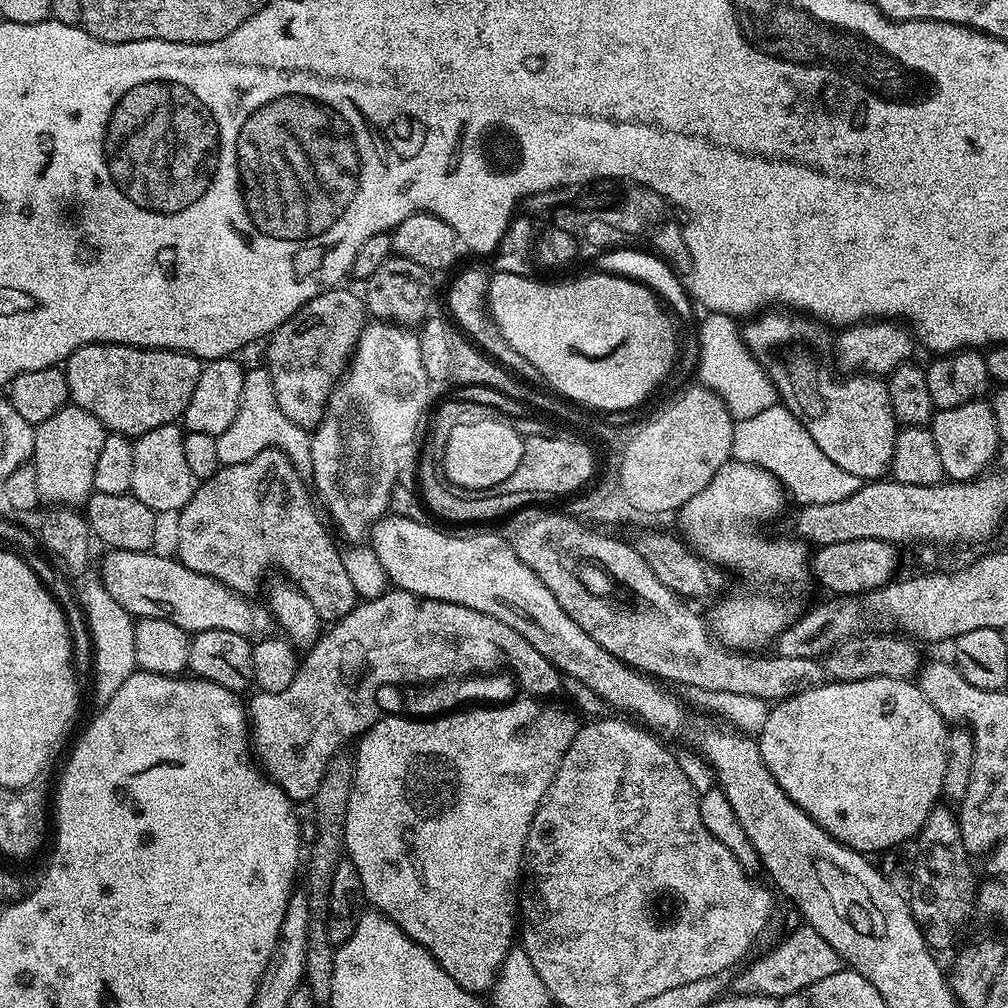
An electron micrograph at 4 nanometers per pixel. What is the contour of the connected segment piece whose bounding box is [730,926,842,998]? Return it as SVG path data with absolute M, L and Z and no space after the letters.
M799 926L777 948L766 953L740 973L736 981L731 981L733 993L741 996L774 996L783 998L806 990L806 986L814 986L814 982L822 982L822 978L830 978L830 974L842 971L840 955L814 929Z

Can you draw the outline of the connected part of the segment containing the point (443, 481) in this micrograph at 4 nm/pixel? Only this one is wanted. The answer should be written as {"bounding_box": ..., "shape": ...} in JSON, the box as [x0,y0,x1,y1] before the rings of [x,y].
{"bounding_box":[416,400,529,524],"shape":[[[448,400],[436,408],[426,424],[426,435],[423,437],[424,446],[419,449],[419,459],[416,461],[416,483],[418,493],[424,507],[434,517],[441,516],[444,520],[453,520],[456,524],[476,524],[479,520],[500,520],[529,507],[529,497],[524,492],[514,494],[498,494],[489,490],[483,494],[469,494],[461,490],[446,478],[444,469],[444,451],[446,438],[450,438],[450,430],[459,424],[473,424],[474,422],[490,422],[497,419],[495,412],[488,404],[475,404],[472,400]]]}

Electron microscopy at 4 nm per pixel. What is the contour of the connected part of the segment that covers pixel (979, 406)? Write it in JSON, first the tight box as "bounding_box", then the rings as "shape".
{"bounding_box":[930,399,1002,481],"shape":[[[987,399],[971,400],[953,408],[941,408],[933,415],[930,427],[942,458],[942,470],[949,481],[977,479],[987,469],[984,467],[991,460],[993,463],[997,459],[1002,442],[998,438],[998,426],[994,423],[994,410]]]}

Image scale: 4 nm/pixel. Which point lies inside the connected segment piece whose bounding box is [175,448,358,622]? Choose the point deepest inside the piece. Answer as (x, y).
(246, 517)

